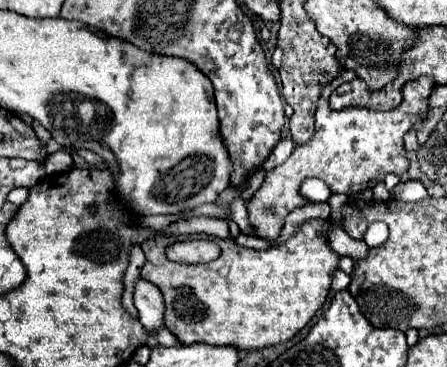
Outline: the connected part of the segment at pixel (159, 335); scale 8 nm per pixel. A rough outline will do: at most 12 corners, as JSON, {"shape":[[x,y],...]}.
{"shape":[[166,328],[150,334],[160,346],[176,346],[178,340]]}

